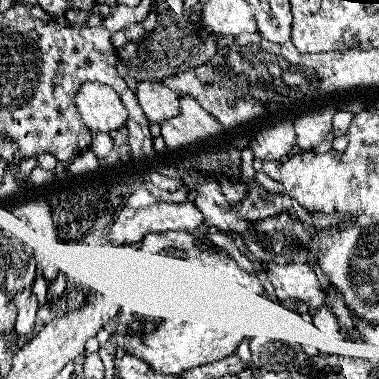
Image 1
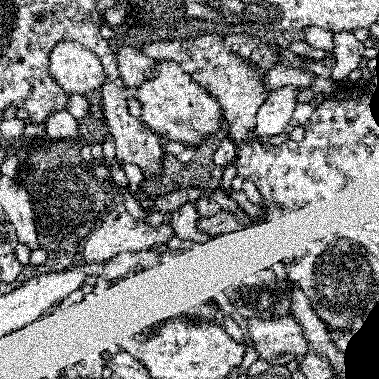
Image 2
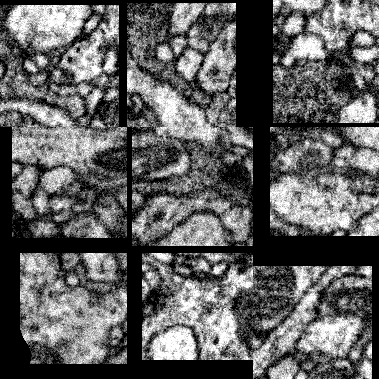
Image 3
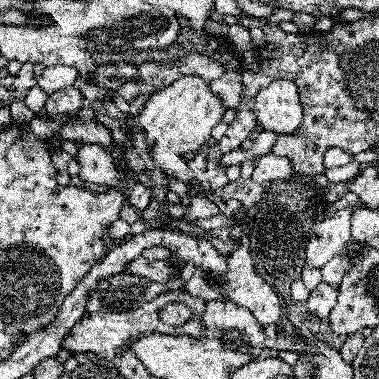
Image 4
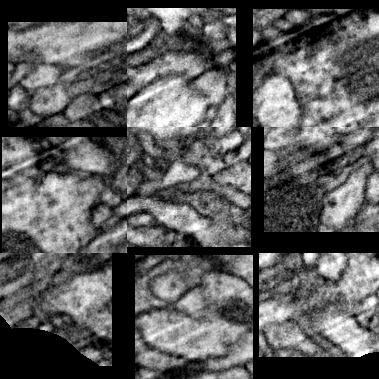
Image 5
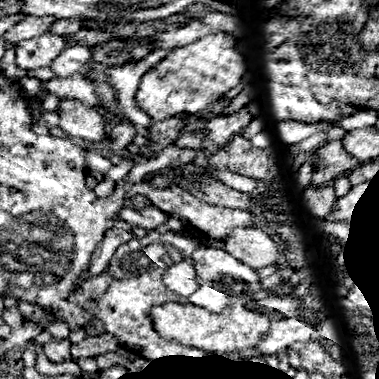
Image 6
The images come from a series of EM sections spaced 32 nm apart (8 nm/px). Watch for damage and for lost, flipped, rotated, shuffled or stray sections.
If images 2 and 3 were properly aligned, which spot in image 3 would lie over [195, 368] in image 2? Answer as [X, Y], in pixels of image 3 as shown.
[305, 213]

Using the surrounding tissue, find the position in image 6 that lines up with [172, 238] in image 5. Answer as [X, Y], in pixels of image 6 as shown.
[166, 220]

